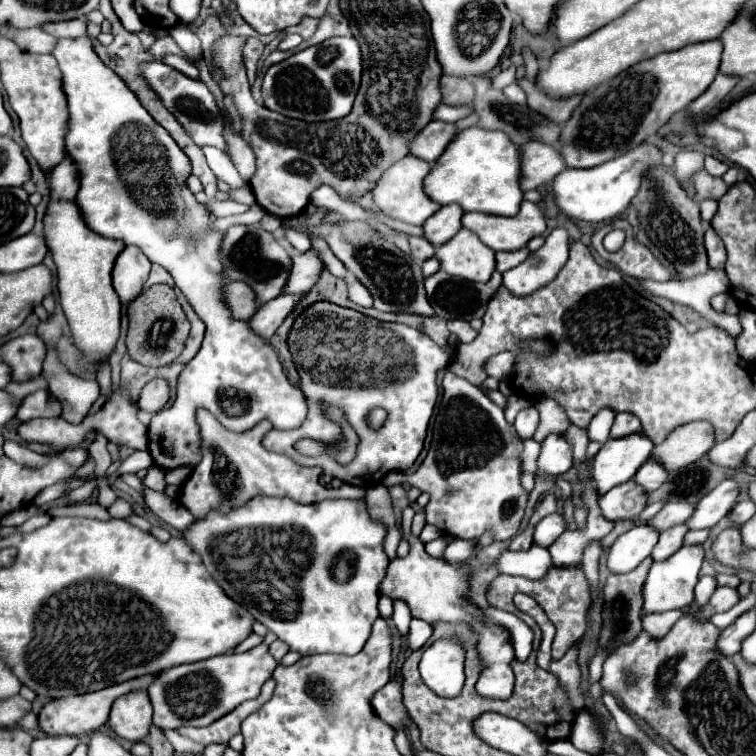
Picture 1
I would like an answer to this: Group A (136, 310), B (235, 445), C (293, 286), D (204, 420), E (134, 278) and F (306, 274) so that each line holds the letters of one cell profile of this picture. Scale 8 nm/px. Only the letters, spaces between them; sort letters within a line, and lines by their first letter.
A
B D
C F
E

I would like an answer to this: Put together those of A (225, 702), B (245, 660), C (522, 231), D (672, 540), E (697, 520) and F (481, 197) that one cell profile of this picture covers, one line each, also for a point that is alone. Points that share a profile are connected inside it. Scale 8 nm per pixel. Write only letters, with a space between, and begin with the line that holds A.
A B
C
D
E
F

